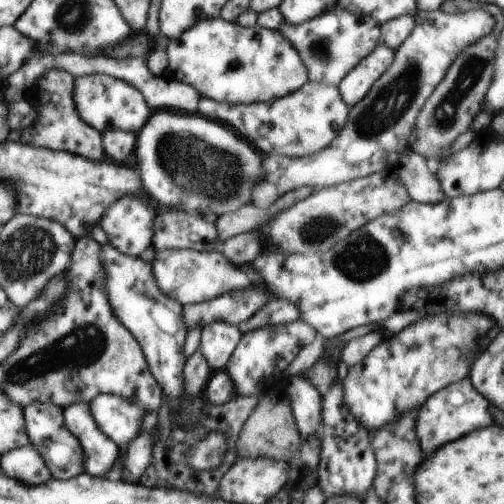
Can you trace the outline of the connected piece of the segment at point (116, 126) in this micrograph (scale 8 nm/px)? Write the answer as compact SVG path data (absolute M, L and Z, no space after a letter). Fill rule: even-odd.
M106 74L75 77L73 92L79 115L89 125L100 128L100 132L115 130L138 134L153 112L143 93L138 92L129 81L112 78Z

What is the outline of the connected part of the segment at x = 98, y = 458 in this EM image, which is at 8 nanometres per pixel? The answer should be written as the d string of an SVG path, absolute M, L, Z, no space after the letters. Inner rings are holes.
M70 403L64 408L66 425L79 437L92 476L106 476L117 459L120 447L98 428L89 403Z

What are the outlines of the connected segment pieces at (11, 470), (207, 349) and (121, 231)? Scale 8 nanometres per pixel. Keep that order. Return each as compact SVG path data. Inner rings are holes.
M32 445L8 452L8 456L4 456L4 472L16 476L16 480L28 480L28 484L42 484L50 478L50 470Z
M216 322L202 330L200 352L204 352L212 372L225 370L240 339L241 332L237 325L230 326L230 324Z
M124 195L100 219L108 242L120 252L139 257L153 244L157 210L148 195Z

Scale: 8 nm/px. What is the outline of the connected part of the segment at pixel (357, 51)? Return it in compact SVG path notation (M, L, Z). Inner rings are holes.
M340 6L301 25L282 21L277 31L296 49L305 63L309 81L338 87L341 80L364 60L381 40L381 27L372 17L349 13Z

